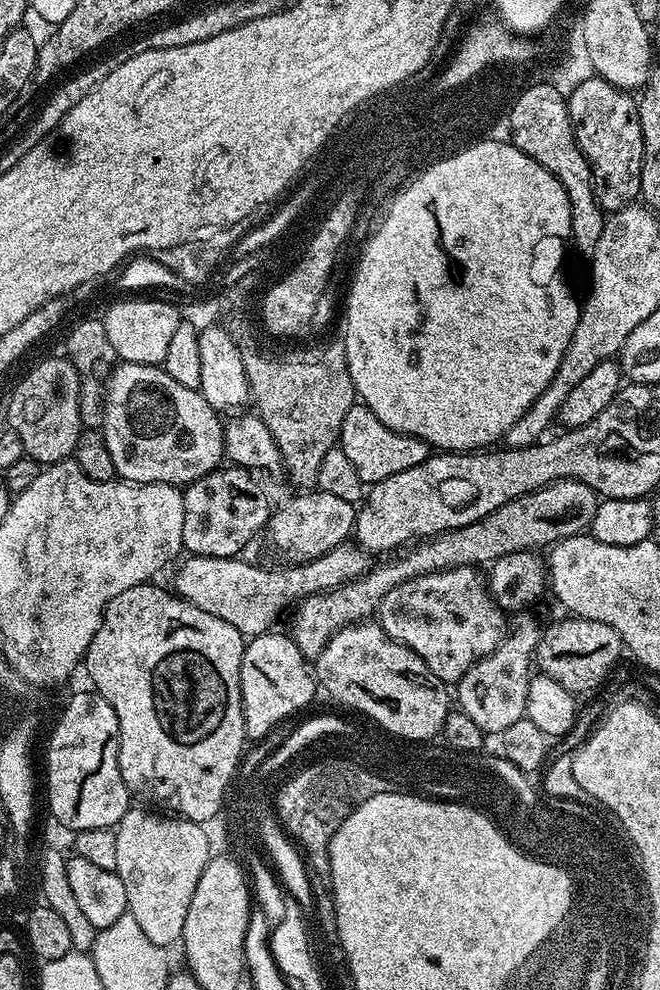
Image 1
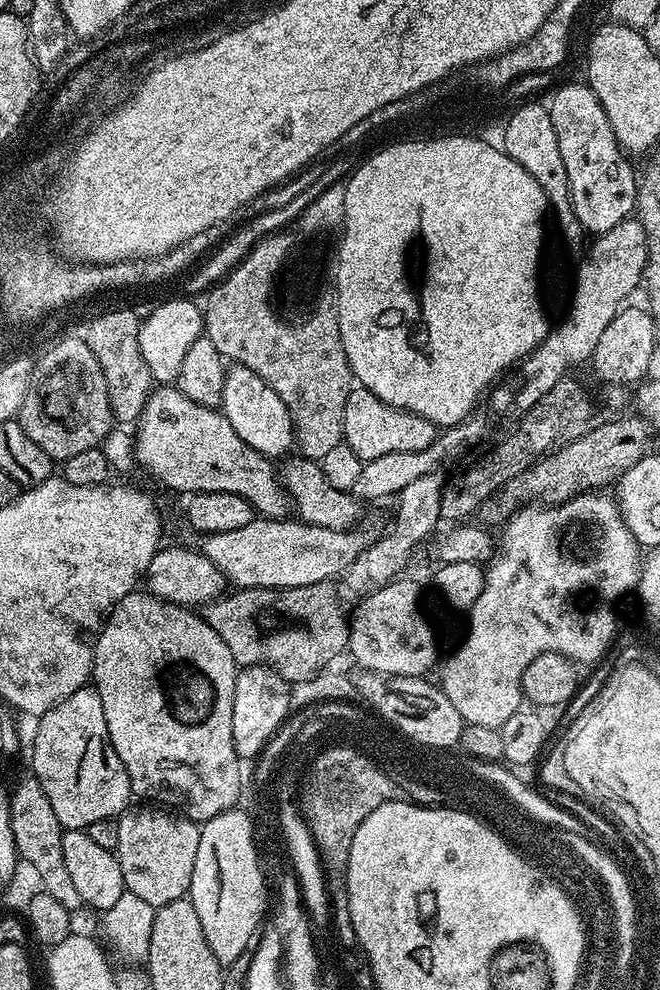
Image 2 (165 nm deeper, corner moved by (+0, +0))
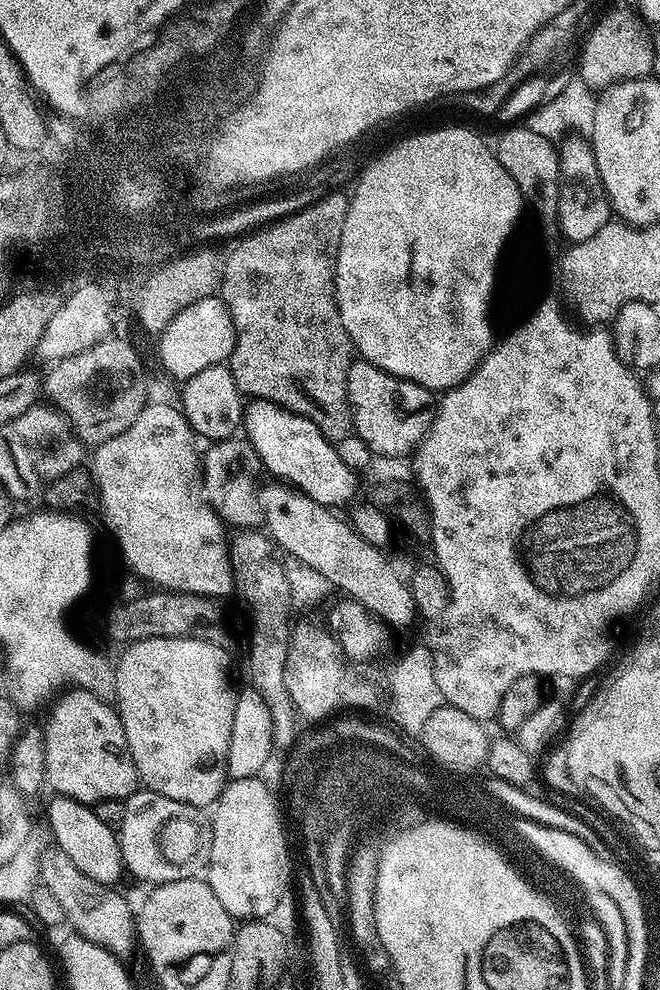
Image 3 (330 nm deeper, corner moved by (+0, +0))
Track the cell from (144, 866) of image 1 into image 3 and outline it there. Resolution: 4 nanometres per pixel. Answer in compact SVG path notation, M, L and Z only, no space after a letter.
M137 790L123 801L124 813L118 829L120 853L127 875L145 880L148 886L191 880L208 867L212 826L205 809L174 802L157 792Z

